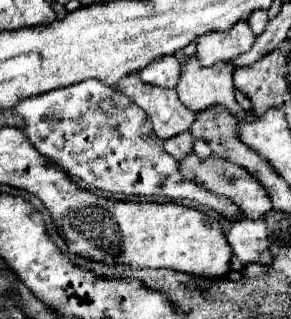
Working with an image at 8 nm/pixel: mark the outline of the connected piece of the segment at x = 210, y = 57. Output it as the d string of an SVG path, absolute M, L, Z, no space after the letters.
M246 21L234 23L228 33L222 31L204 33L202 37L196 39L198 43L196 55L200 57L200 65L210 67L218 61L232 61L234 57L246 53L252 47L254 37L256 35L250 31Z

